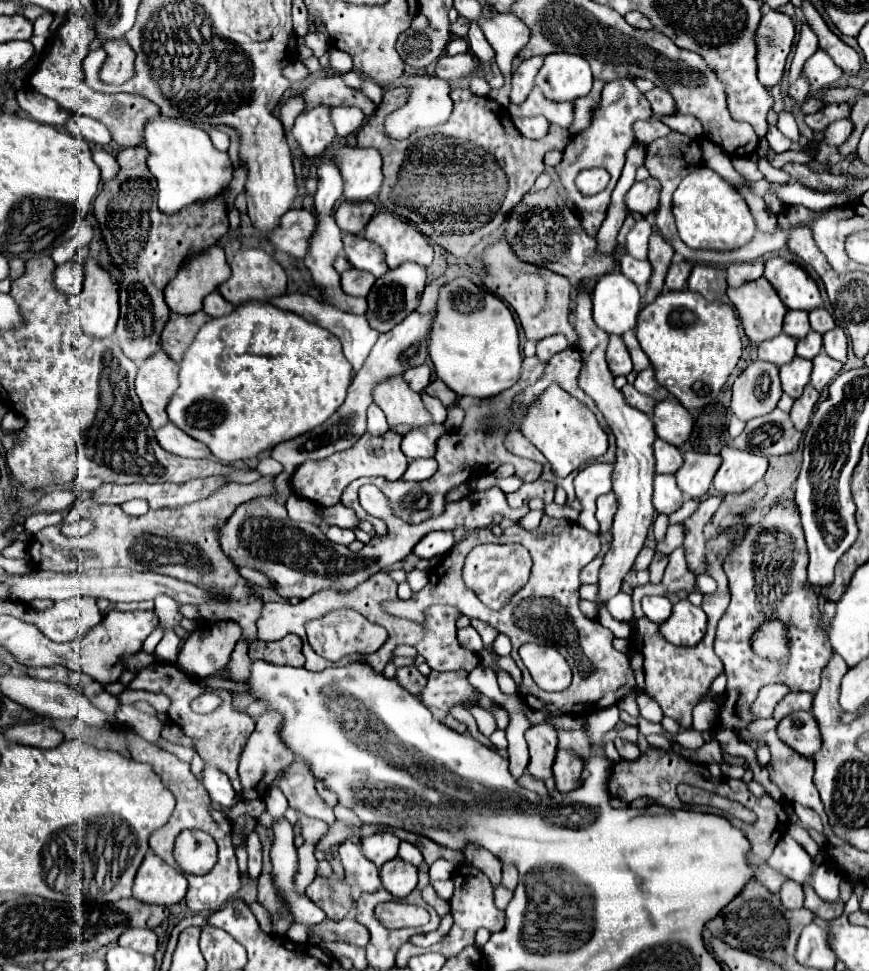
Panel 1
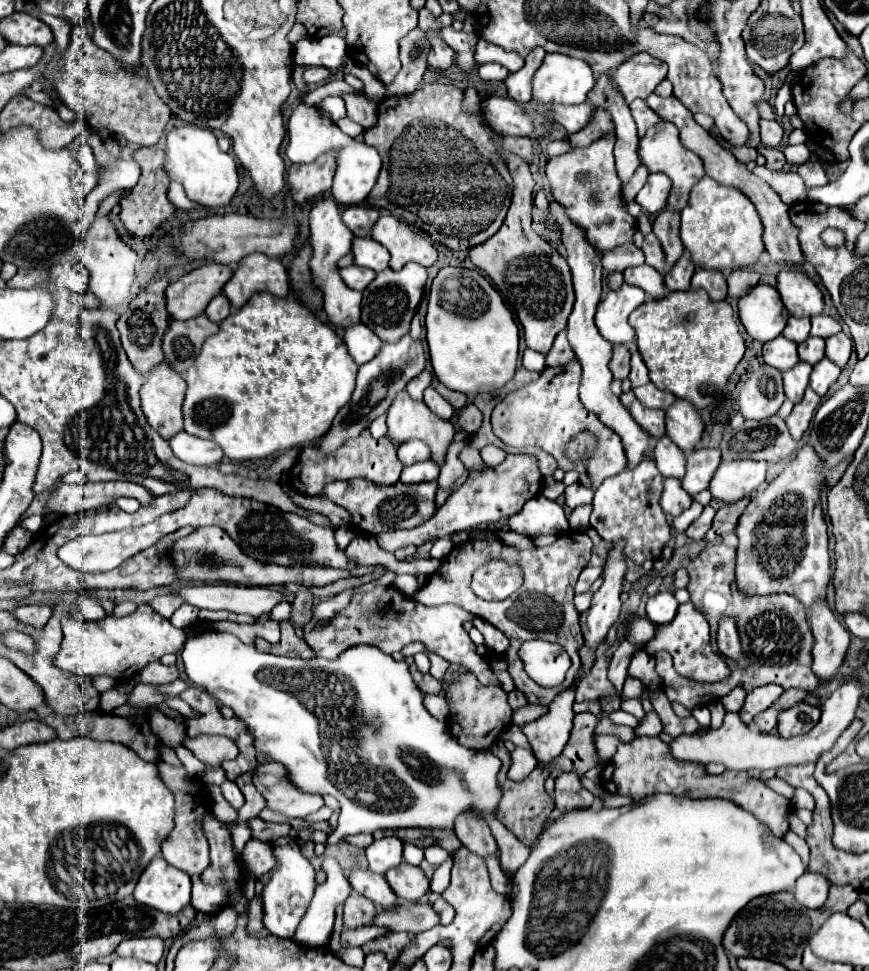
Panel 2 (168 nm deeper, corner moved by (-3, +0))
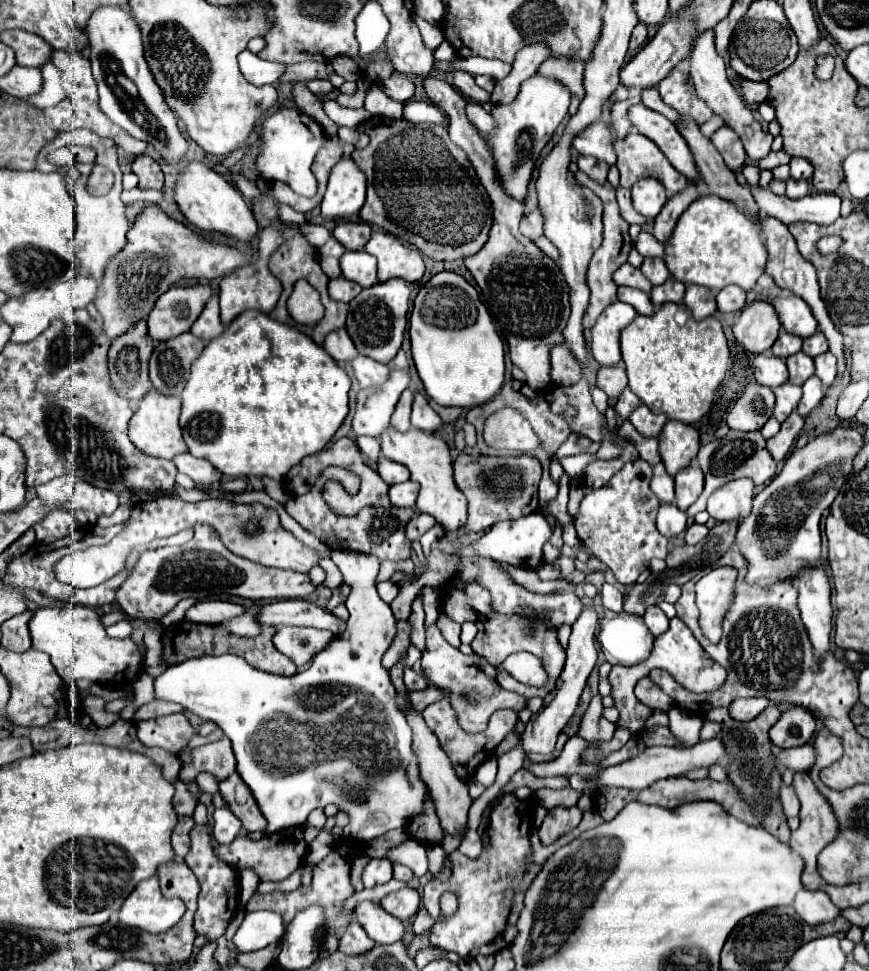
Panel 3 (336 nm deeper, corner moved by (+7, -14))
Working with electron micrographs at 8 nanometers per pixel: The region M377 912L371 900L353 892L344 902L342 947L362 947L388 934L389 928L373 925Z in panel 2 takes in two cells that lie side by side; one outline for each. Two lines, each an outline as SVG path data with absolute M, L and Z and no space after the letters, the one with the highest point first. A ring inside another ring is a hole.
M353 892L344 902L344 927L350 929L370 927L377 912L378 909L371 900Z
M376 925L357 929L343 927L342 947L362 947L366 942L381 938L381 936L385 936L388 932L390 932L389 928Z

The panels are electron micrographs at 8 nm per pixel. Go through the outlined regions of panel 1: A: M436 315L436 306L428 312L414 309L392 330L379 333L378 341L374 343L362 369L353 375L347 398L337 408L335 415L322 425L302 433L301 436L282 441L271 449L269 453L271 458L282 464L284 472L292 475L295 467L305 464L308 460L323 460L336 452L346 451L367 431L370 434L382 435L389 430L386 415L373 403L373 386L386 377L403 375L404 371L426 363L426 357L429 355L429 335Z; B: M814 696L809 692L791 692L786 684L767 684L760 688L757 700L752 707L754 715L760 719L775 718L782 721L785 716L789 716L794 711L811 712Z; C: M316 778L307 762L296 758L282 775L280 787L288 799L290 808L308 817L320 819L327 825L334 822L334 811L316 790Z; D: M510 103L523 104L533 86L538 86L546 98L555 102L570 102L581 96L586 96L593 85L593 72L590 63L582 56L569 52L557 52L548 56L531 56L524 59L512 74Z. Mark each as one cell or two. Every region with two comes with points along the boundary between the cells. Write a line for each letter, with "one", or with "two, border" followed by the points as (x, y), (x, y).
A: two, border (372, 403), (366, 408), (367, 430)
B: two, border (790, 691), (773, 709), (773, 716)
C: one
D: two, border (544, 57), (534, 79), (535, 85)

